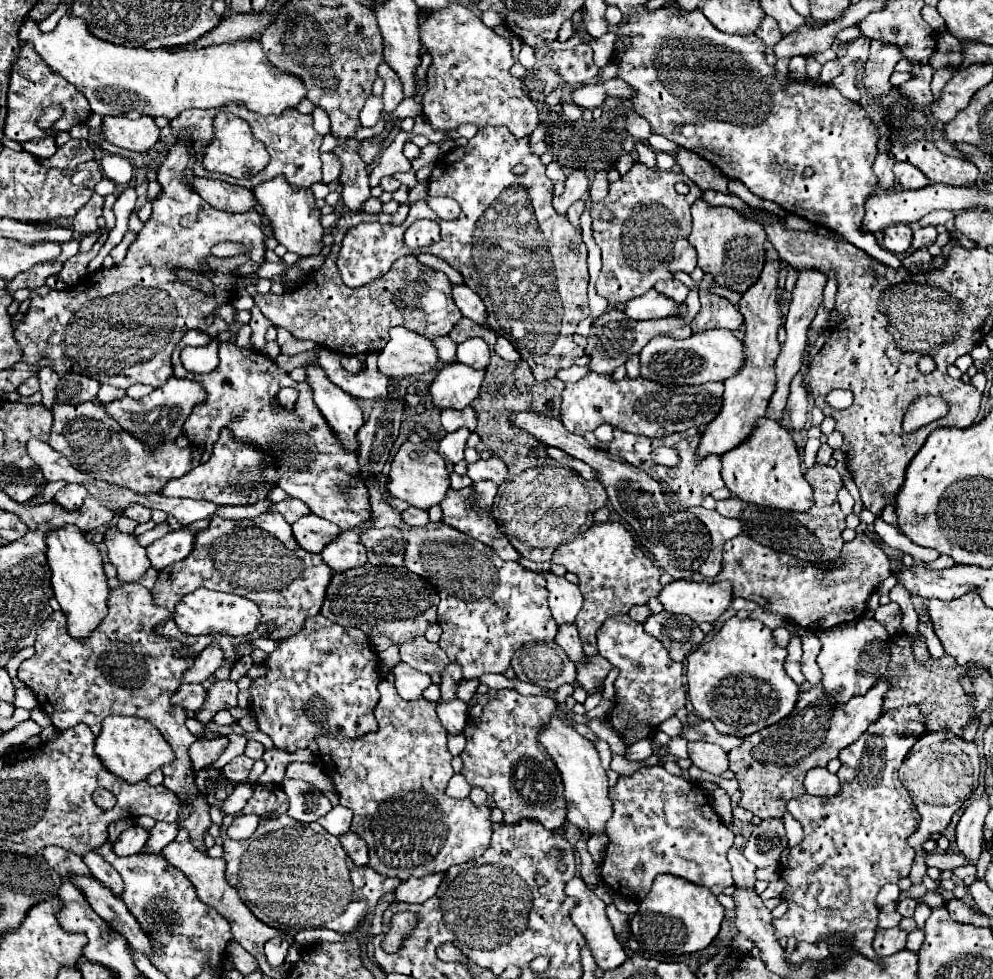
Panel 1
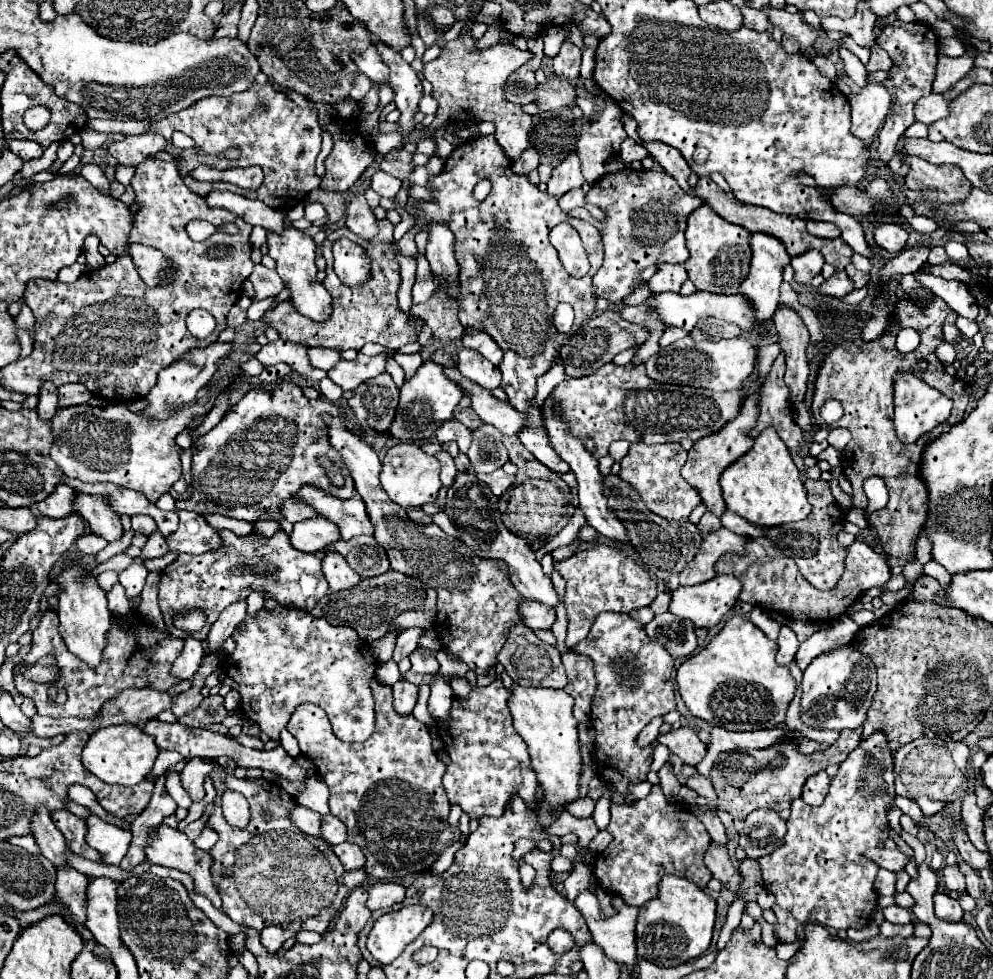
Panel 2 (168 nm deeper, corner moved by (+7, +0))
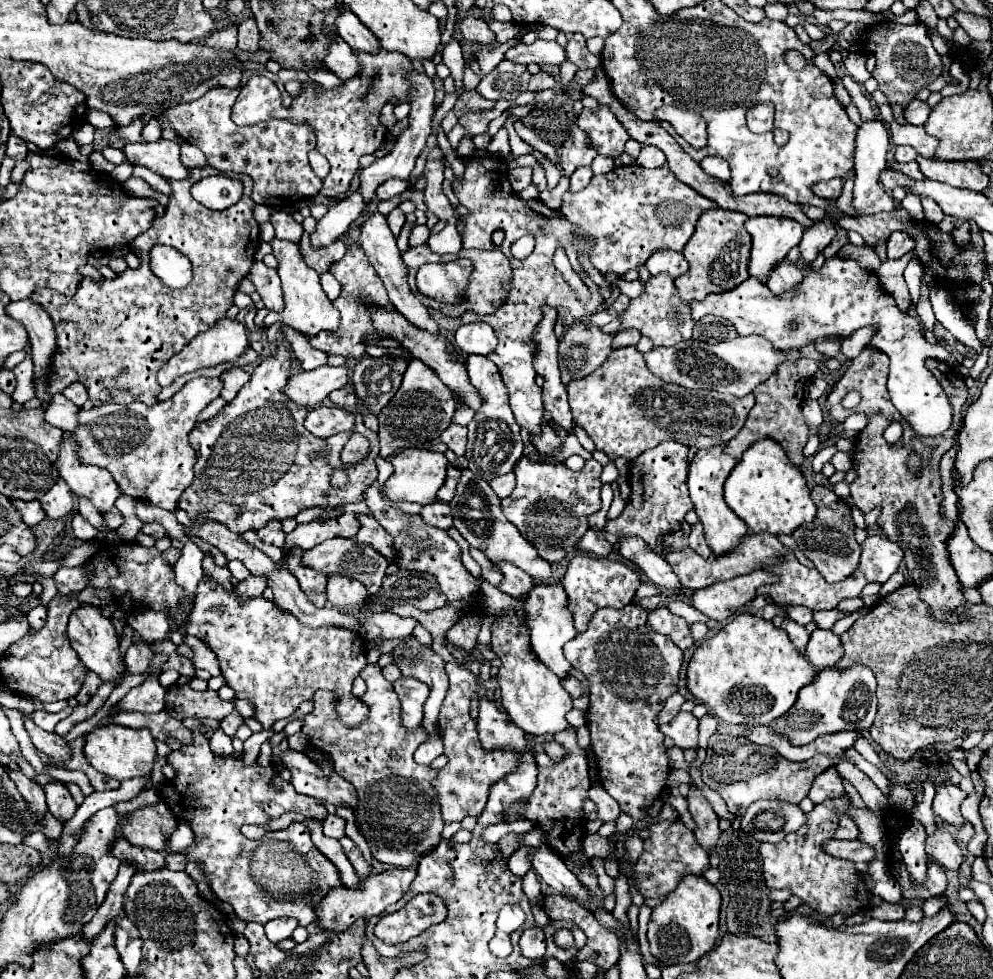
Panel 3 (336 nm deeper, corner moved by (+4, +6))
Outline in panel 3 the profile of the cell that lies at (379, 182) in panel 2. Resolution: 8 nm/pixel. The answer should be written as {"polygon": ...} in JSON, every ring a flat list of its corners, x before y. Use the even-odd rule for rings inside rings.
{"polygon":[[390,180,390,182,384,182,384,184,378,188,376,196,378,196,380,202,384,202,384,200,390,200,390,198,402,194,404,190,406,190,406,182,402,182,402,180]]}

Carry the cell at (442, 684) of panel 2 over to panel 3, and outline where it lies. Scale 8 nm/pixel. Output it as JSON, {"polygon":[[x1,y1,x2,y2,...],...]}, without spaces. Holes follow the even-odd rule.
{"polygon":[[414,636,404,638,404,642,396,646,390,654,394,658,394,666,400,668,402,676,424,680,424,684,428,684,430,698,428,698,428,704,424,706,422,726,426,728,428,737,436,734,440,704,448,690,448,676,444,670,444,660,432,648,418,644]]}

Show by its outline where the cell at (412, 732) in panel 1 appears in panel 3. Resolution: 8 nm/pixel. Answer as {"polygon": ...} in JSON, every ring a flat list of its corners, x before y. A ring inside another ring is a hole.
{"polygon":[[368,664,362,670,362,678,368,684,368,690,362,694,362,702,370,708,370,716,366,718,366,724,358,724,354,728,342,724,334,712,334,692,320,690,314,694,314,712,304,716,304,728,302,732,308,736,308,742,312,748,328,754,334,760,334,770,344,780,348,780,358,794,358,828,366,842,372,848,372,856,378,862,392,864,398,868,412,866,422,854,434,850,438,842,442,840,440,832,444,830,444,822,438,808,438,798,432,788,432,780,436,778,438,770,432,770,430,766,420,766,414,762,416,748,426,740,426,730,416,728,408,730,400,722,400,708,398,708,398,694,394,692,392,684,382,676,378,664]]}

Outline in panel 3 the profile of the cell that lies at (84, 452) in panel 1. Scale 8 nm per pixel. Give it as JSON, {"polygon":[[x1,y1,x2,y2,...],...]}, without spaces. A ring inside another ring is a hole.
{"polygon":[[194,378,170,400,154,406,140,402,128,406,104,404,102,420,96,420,96,410,92,410,92,420,76,428,74,438,80,446,78,454,84,464,106,468,118,482,122,494,146,500,164,510,176,510,180,494,194,478,192,468,196,464,196,452,188,444,188,434,196,424,196,416,220,396,220,390,220,378]]}

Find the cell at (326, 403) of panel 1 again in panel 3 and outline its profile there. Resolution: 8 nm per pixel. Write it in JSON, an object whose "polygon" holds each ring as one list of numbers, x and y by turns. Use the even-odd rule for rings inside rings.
{"polygon":[[374,482,364,496,372,516,380,522,380,526,390,532,390,536,394,538,394,546,400,552,398,558,398,568,406,568,406,570,416,570,416,572,428,572,434,574,442,592,448,596,448,600,468,600,472,598,476,592,480,594,480,578,474,578,462,564,460,560,460,548,458,544,448,536,448,532,440,530,440,528,432,528,428,526,420,516,414,514,406,514,398,508,392,508,384,502,382,494,380,494,380,486,378,482]]}

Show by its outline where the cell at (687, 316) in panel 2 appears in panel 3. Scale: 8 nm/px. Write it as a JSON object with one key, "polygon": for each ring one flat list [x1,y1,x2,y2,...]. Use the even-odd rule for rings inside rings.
{"polygon":[[842,256,826,258,826,262,824,262,824,266,820,270,812,270,812,268,806,270,804,280,798,286,798,292,784,292,782,296,772,294,766,288,766,284,762,284,762,280,756,280,754,276,750,276,748,280,744,280,738,288,734,288,730,292,710,294,710,296,706,296,704,302,692,302,692,318,694,320,700,320,706,314,714,314,714,316,720,316,720,318,728,320,732,326,736,326,736,332,740,336,750,336,750,334,764,336,768,342,772,342,772,346,776,346,780,350,804,348,804,346,816,342,818,338,828,338,828,336,844,340,852,332,856,332,856,330,860,330,864,326,870,326,870,328,874,328,874,336,872,336,868,346,874,346,876,350,884,352,890,358,888,392,890,392,892,404,910,422,910,426,914,428,916,436,938,436,938,434,946,432,950,428,950,424,952,424,950,400,946,398,942,386,932,376,932,372,928,372,924,362,928,358,945,359,945,362,949,365,956,366,959,364,957,359,942,344,926,342,924,336,922,336,920,322,916,318,912,318,912,316,902,314,896,308,894,298,882,288,876,272,862,268,852,258,842,258]]}

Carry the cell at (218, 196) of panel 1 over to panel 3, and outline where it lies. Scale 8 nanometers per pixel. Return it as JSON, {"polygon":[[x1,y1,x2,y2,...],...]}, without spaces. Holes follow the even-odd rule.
{"polygon":[[276,210,270,218,270,222,274,224,276,228,276,238,280,240,290,240,290,242,300,242,302,240,302,234,304,234,304,228,302,224,298,224,290,214,282,212,282,210]]}

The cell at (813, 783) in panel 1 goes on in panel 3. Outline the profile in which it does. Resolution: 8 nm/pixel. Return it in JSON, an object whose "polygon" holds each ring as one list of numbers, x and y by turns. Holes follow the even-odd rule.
{"polygon":[[830,766,826,772,822,772,812,788,810,788,810,794,808,798,814,802,814,804,822,804,824,800,830,800,830,798,842,798,844,796,844,786,842,786,842,778,838,774,838,770,834,766]]}

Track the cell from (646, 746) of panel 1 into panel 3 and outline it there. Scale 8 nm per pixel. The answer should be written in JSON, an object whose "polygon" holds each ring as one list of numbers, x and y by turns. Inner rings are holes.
{"polygon":[[674,692,668,700,666,700,666,704,664,704,664,710,660,712,660,716,656,718,656,724,668,724,678,712,680,712,680,706,686,702,686,698,682,696,682,694,678,694,678,692]]}

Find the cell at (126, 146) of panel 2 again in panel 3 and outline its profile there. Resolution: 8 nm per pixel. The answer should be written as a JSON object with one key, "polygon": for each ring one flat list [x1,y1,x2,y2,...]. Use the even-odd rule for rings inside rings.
{"polygon":[[162,138,160,142,128,144,124,154,132,164,146,166,162,178,184,180,188,176,188,168,180,162,180,146,176,142]]}

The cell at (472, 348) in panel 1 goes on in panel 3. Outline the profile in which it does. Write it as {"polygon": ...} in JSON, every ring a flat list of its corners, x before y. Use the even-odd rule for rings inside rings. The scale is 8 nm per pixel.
{"polygon":[[472,354,472,356,468,356,466,370,468,370,470,384,474,384,474,388,482,396,482,408,476,410,472,422,468,424,466,460,468,460,468,468,476,476,480,476,486,482,492,482,494,478,508,474,516,468,516,464,520,462,520,456,524,452,524,442,520,438,520,428,514,420,514,414,508,406,506,386,502,382,494,362,488,360,486,356,474,356]]}

